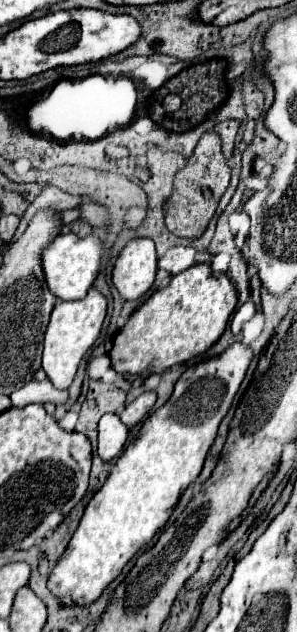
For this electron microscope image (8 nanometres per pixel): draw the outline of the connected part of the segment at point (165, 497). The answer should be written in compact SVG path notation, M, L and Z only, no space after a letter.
M232 345L222 355L200 361L198 365L184 371L184 375L178 379L172 397L156 409L142 425L138 439L126 447L126 451L118 457L114 463L112 473L108 475L106 483L100 491L94 493L94 497L88 501L84 515L64 551L64 555L58 559L58 565L54 567L48 589L60 597L68 599L70 603L78 607L92 605L102 591L120 575L122 567L146 545L152 541L158 529L162 529L172 515L174 505L178 503L178 497L184 493L184 489L200 475L206 453L216 437L218 425L226 411L232 405L232 399L246 375L246 369L252 361L252 351L246 345Z

